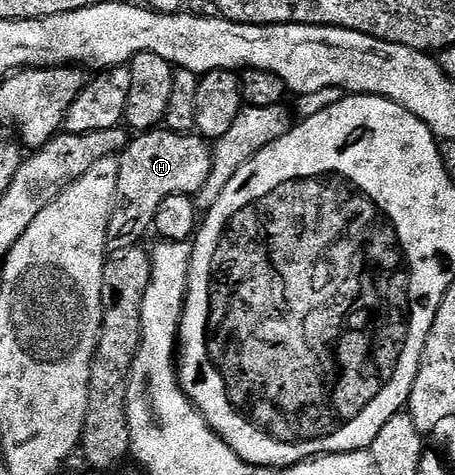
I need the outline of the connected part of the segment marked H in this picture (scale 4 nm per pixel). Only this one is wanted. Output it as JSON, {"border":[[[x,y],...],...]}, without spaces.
{"border":[[[163,130],[143,131],[135,135],[120,153],[118,203],[110,219],[108,244],[111,249],[133,248],[152,228],[156,206],[169,196],[197,194],[206,182],[213,164],[211,145],[197,134],[181,136]]]}

